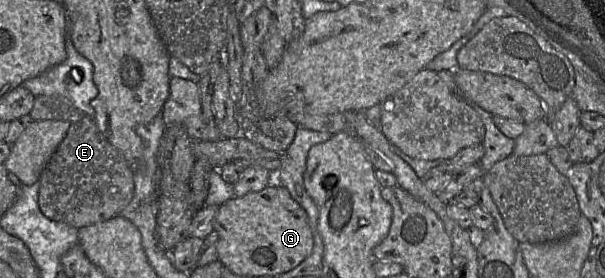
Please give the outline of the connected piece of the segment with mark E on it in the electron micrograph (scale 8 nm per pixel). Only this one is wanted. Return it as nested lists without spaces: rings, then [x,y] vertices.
[[[94,118],[73,122],[40,179],[39,207],[50,220],[77,229],[119,216],[134,195],[134,169],[99,130]]]

